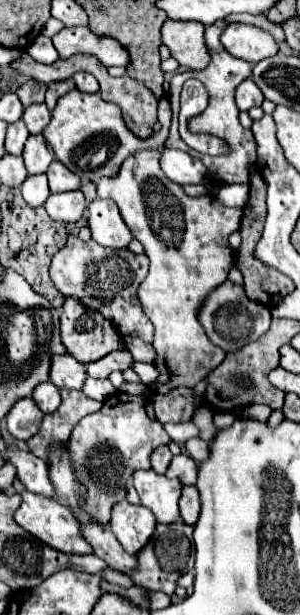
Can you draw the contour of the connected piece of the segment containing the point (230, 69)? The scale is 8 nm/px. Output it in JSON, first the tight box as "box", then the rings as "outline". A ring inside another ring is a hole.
{"box":[165,21,257,183],"outline":[[[217,21],[215,25],[207,27],[205,29],[205,41],[207,41],[207,49],[211,53],[211,63],[205,71],[185,71],[183,73],[177,73],[171,77],[171,87],[169,87],[169,101],[171,101],[171,109],[173,109],[173,121],[171,121],[171,131],[169,131],[169,137],[165,141],[165,147],[173,147],[173,149],[181,149],[181,151],[191,151],[185,143],[173,143],[173,135],[175,135],[175,127],[177,127],[177,115],[179,115],[179,93],[181,93],[181,85],[187,81],[187,79],[199,79],[207,93],[209,93],[209,107],[205,113],[201,113],[195,123],[193,123],[193,129],[195,131],[207,131],[207,133],[217,133],[219,137],[223,137],[229,147],[231,147],[231,153],[229,155],[219,155],[219,157],[211,157],[211,155],[197,155],[207,171],[209,171],[209,179],[217,179],[217,181],[223,181],[223,183],[249,183],[249,171],[247,171],[247,165],[253,163],[257,159],[257,153],[255,153],[255,139],[253,139],[253,133],[249,129],[243,129],[241,123],[239,123],[239,109],[235,105],[235,89],[241,81],[245,81],[249,75],[251,75],[251,63],[245,63],[243,59],[235,59],[231,57],[231,53],[225,51],[225,47],[221,45],[219,37],[221,37],[221,31],[225,29],[225,21]]]}

